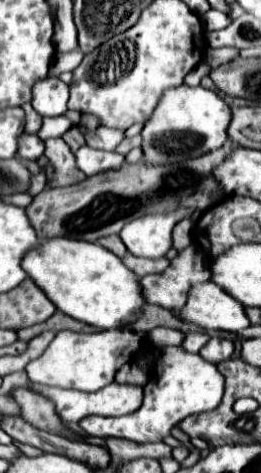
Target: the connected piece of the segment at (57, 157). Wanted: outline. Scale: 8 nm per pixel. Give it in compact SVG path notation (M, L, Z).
M62 139L48 141L44 155L50 159L50 165L54 167L54 181L50 181L48 187L62 187L62 185L68 187L70 183L80 183L82 179L86 179L86 175L78 171L74 155Z

